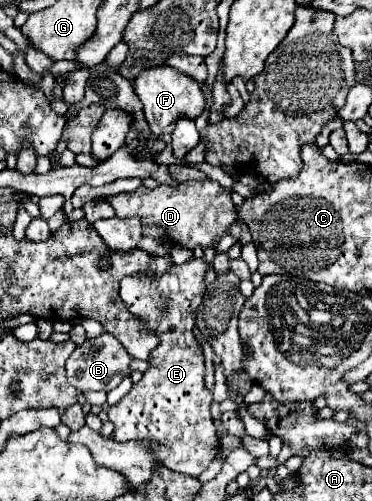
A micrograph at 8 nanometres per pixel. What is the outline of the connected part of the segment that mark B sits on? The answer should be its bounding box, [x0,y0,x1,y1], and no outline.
[67,333,133,391]

